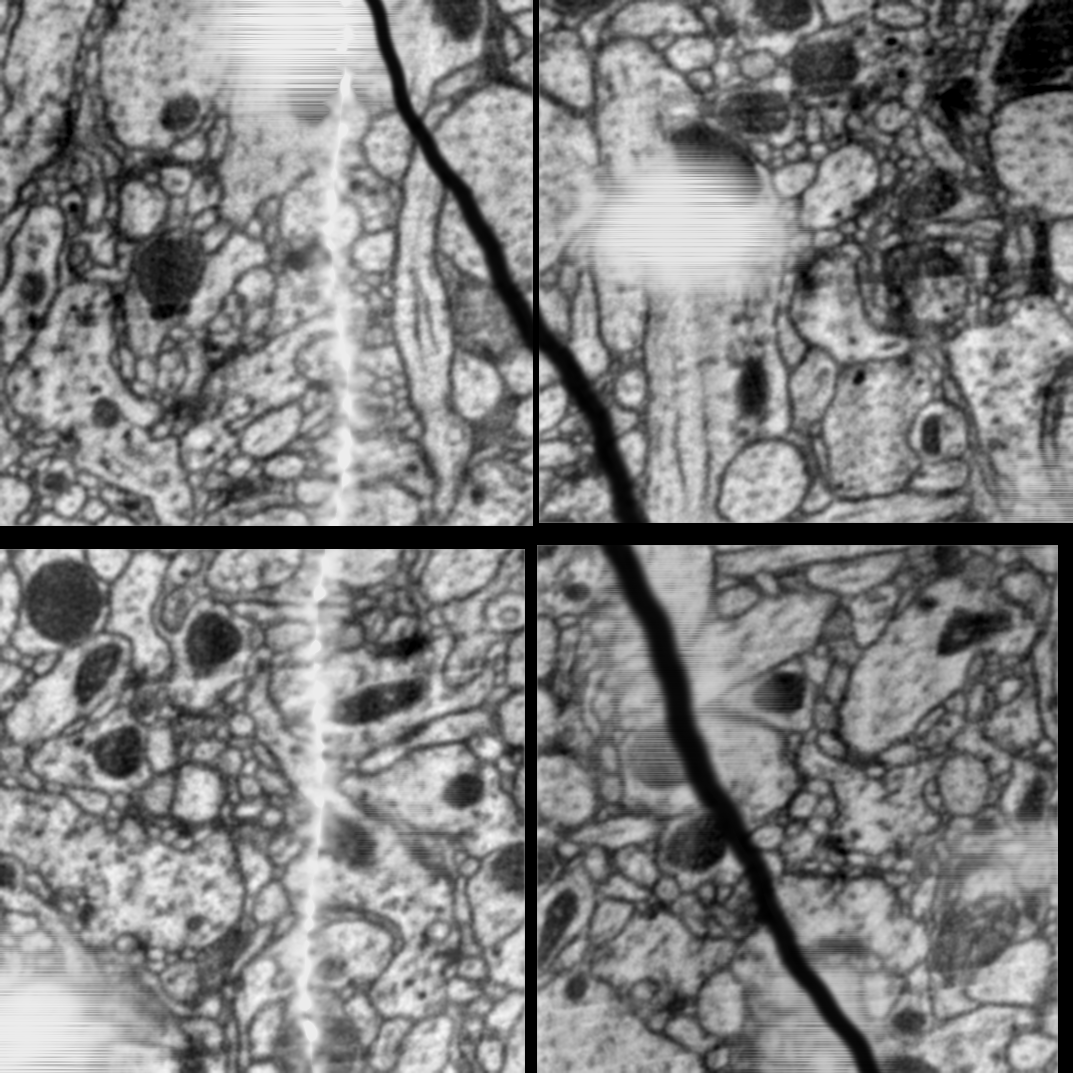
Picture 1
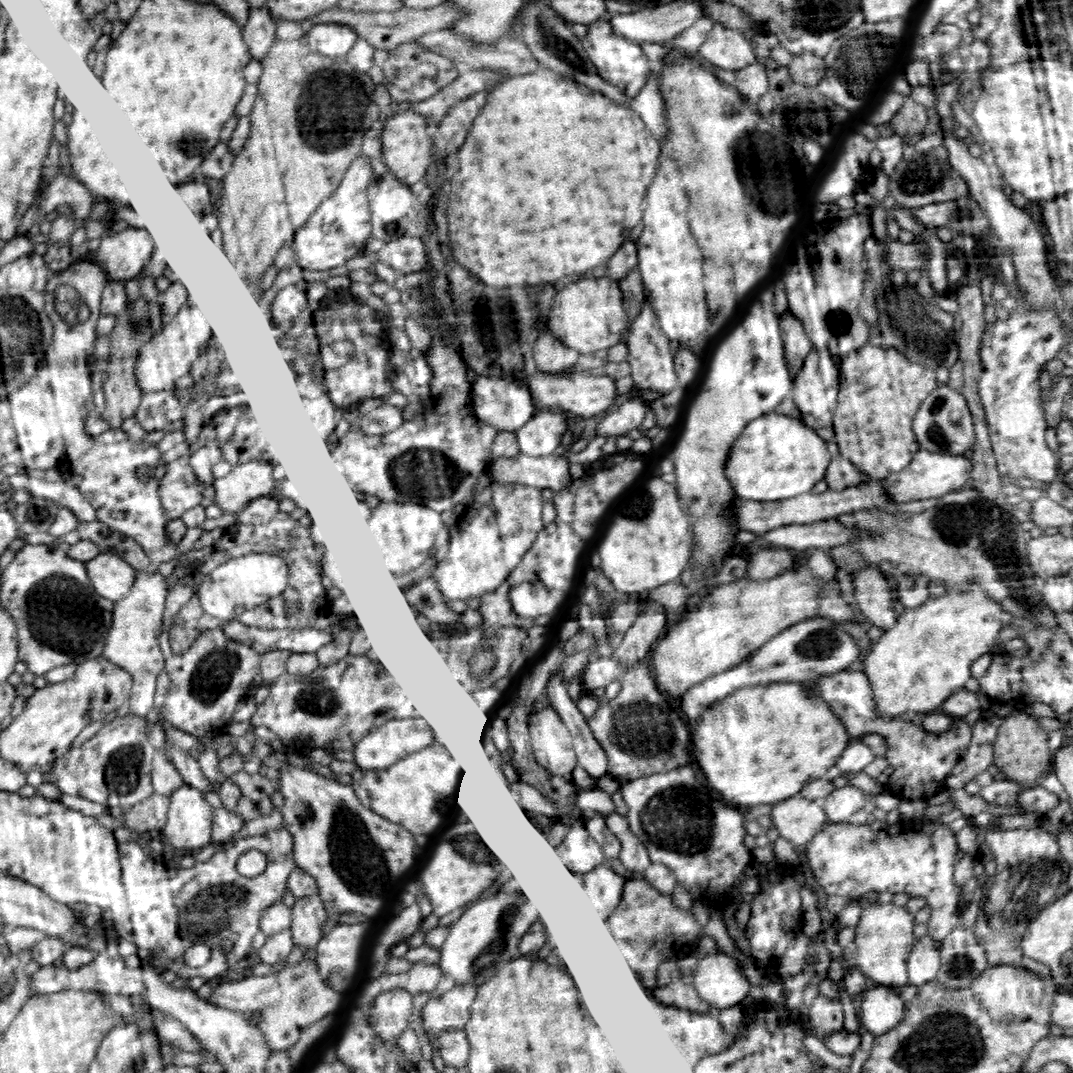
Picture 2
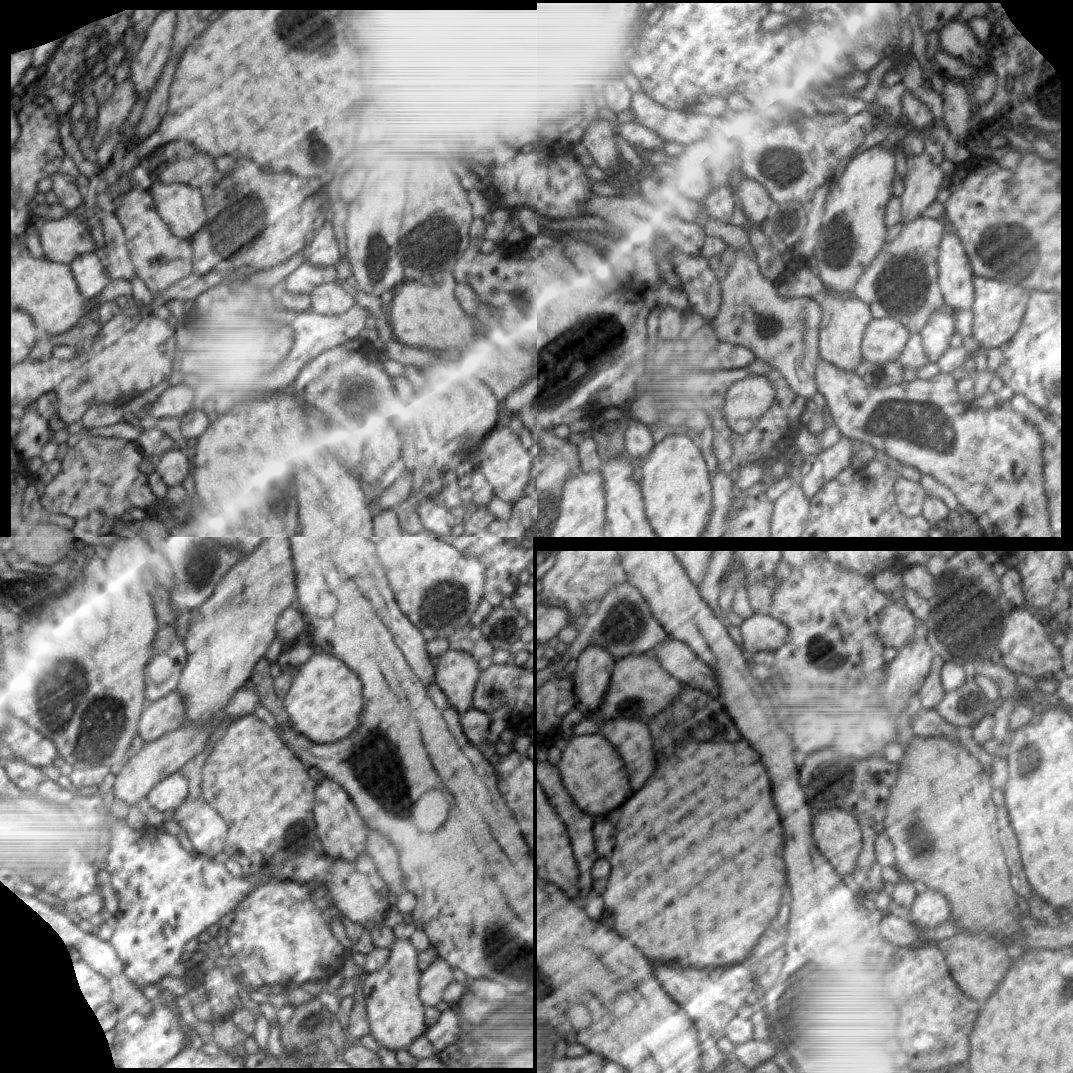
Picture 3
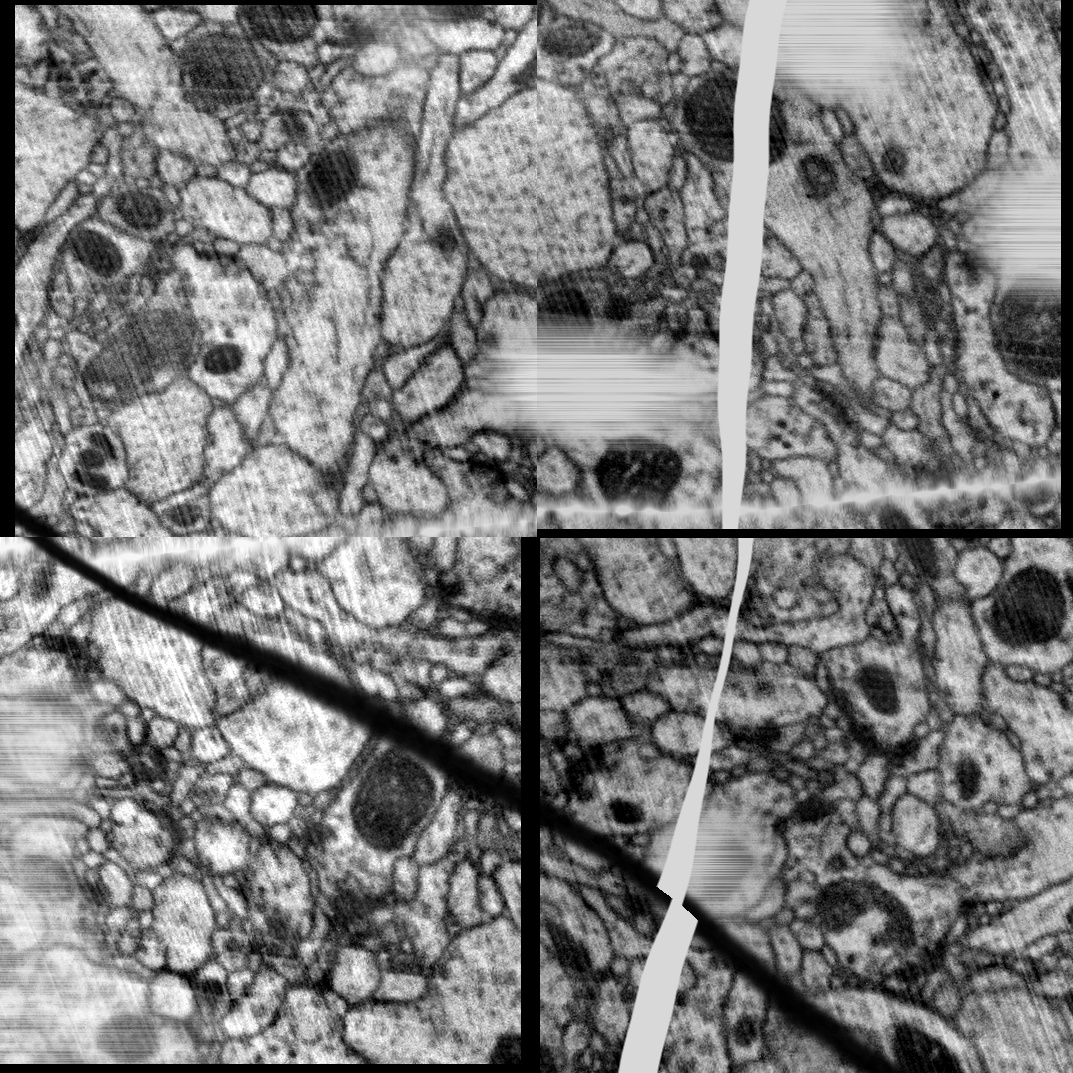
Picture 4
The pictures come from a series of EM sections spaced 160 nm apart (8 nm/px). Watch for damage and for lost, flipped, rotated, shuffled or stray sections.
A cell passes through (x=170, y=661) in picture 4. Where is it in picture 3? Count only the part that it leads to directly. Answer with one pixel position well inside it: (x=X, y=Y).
(x=87, y=692)

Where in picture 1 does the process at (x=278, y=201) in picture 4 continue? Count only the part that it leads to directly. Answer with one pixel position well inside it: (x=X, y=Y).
(x=789, y=180)

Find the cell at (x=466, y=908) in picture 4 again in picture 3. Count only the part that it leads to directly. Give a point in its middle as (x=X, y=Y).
(x=324, y=250)

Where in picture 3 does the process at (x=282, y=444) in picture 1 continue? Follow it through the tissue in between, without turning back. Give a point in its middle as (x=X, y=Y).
(x=791, y=510)

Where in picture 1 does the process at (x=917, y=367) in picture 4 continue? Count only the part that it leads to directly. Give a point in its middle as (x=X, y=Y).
(x=240, y=253)

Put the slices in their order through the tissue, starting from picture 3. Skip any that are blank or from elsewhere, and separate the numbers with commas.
3, 1, 2, 4

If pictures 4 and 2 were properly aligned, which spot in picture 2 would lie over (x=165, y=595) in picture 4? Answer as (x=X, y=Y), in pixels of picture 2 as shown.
(x=869, y=575)

